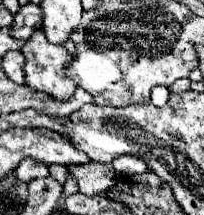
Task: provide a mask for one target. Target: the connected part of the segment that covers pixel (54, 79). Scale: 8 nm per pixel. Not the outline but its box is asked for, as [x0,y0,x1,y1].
[21,30,77,102]

